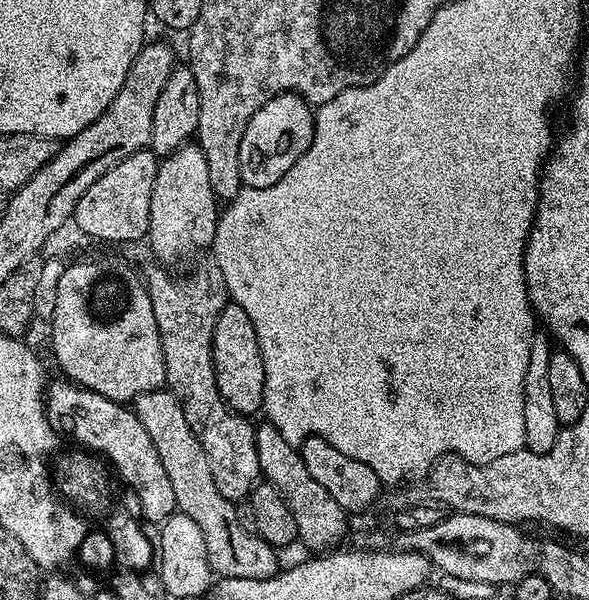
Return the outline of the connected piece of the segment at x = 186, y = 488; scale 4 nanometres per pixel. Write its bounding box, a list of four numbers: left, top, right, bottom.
[134,388,282,580]

